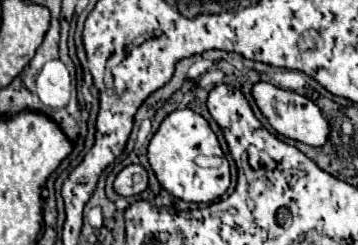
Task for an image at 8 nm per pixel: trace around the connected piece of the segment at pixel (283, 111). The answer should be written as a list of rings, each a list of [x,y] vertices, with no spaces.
[[[269,82],[255,84],[253,98],[255,98],[259,110],[263,112],[263,116],[273,126],[273,130],[277,130],[281,136],[291,138],[291,140],[299,140],[299,142],[309,144],[309,146],[323,146],[327,142],[327,138],[331,134],[331,126],[329,126],[327,118],[323,116],[323,112],[319,110],[319,106],[315,106],[309,98],[305,98],[297,92],[291,92],[291,90],[277,88]]]

